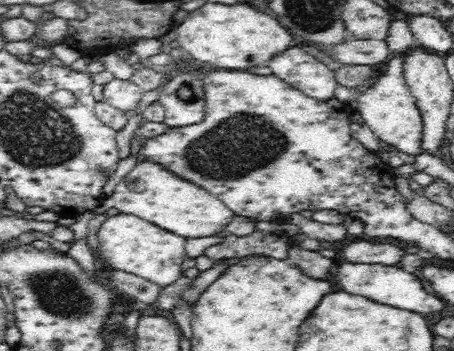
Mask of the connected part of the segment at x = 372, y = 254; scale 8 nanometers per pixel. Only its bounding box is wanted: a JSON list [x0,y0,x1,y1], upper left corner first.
[342,241,406,265]

